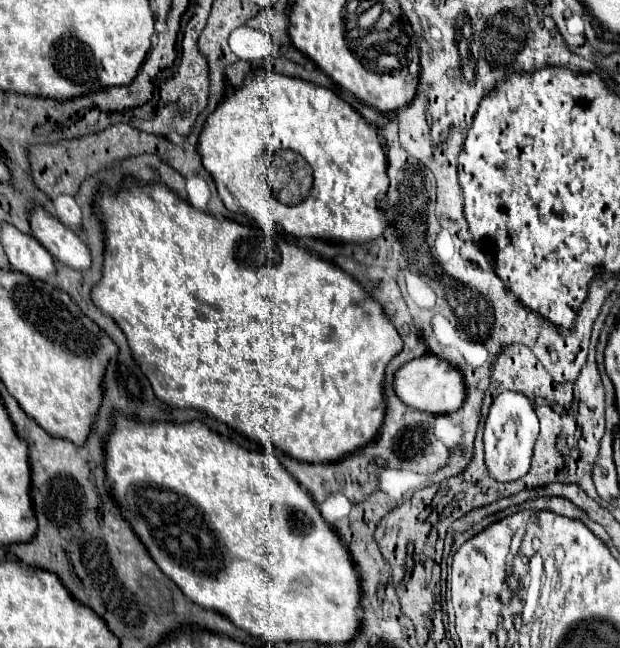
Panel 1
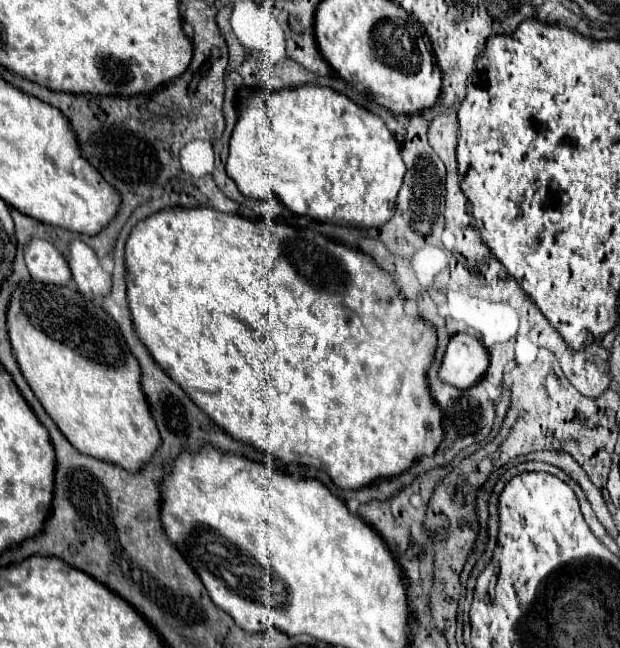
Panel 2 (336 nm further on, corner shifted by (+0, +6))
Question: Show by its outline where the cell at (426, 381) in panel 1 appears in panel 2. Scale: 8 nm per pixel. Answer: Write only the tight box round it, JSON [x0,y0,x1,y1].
[440,333,490,389]

